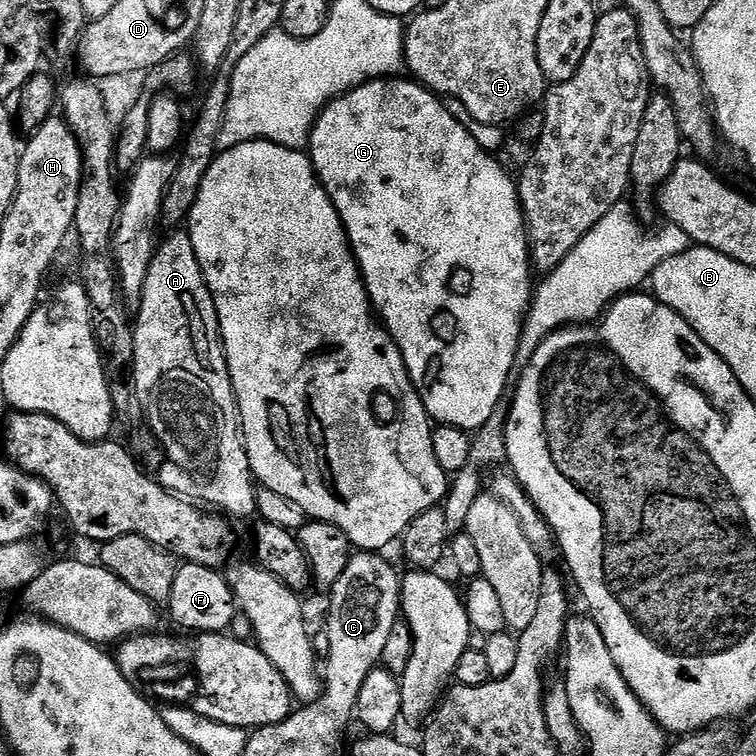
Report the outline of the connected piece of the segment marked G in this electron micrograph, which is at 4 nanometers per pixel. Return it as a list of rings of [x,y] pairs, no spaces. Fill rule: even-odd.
[[[385,78],[382,80],[371,80],[362,86],[352,88],[345,92],[343,96],[339,96],[337,100],[327,104],[320,112],[319,118],[316,119],[316,125],[312,127],[312,138],[310,141],[310,155],[312,157],[312,165],[316,171],[316,176],[322,182],[322,186],[326,190],[326,194],[330,194],[330,198],[334,202],[334,206],[338,210],[338,214],[344,223],[344,229],[348,235],[348,241],[352,244],[352,253],[356,255],[356,265],[360,268],[360,273],[364,279],[364,285],[368,291],[368,297],[372,303],[372,311],[378,317],[381,324],[384,325],[385,330],[394,338],[394,342],[398,346],[398,350],[402,354],[402,358],[406,362],[406,370],[408,371],[408,378],[412,382],[412,387],[418,393],[420,391],[419,403],[422,405],[425,412],[437,425],[447,426],[450,428],[463,428],[465,430],[479,430],[484,423],[494,414],[496,408],[501,407],[504,391],[509,391],[510,380],[508,384],[508,375],[512,372],[512,367],[515,366],[516,360],[520,356],[520,339],[522,338],[522,328],[524,320],[528,316],[528,310],[532,306],[532,293],[534,291],[534,269],[532,267],[532,253],[528,250],[528,234],[524,226],[524,211],[520,205],[520,190],[514,176],[511,176],[502,165],[496,161],[497,157],[491,152],[487,152],[474,140],[470,134],[470,130],[454,118],[447,110],[446,103],[437,93],[427,89],[423,84],[417,82],[415,79],[407,78]]]

